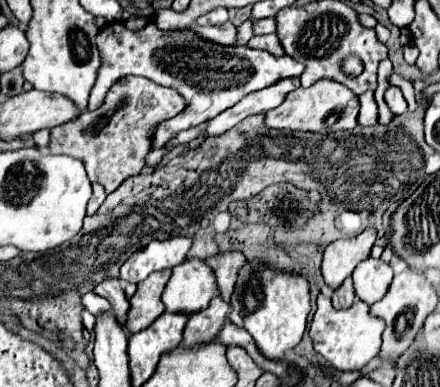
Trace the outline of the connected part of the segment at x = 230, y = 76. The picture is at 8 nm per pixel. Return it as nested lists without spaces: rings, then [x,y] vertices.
[[[133,16],[127,22],[107,24],[97,36],[97,48],[101,56],[101,66],[97,72],[97,80],[91,88],[89,110],[99,108],[105,92],[115,84],[121,76],[137,74],[149,80],[155,80],[161,86],[177,88],[185,100],[187,108],[181,116],[173,120],[165,120],[161,128],[157,128],[157,136],[153,138],[153,148],[163,146],[171,134],[189,130],[199,126],[223,110],[235,106],[243,96],[267,88],[283,78],[301,76],[305,66],[291,56],[269,56],[269,52],[251,50],[247,46],[219,46],[209,44],[207,40],[197,40],[197,36],[165,36],[155,24],[153,18]]]

